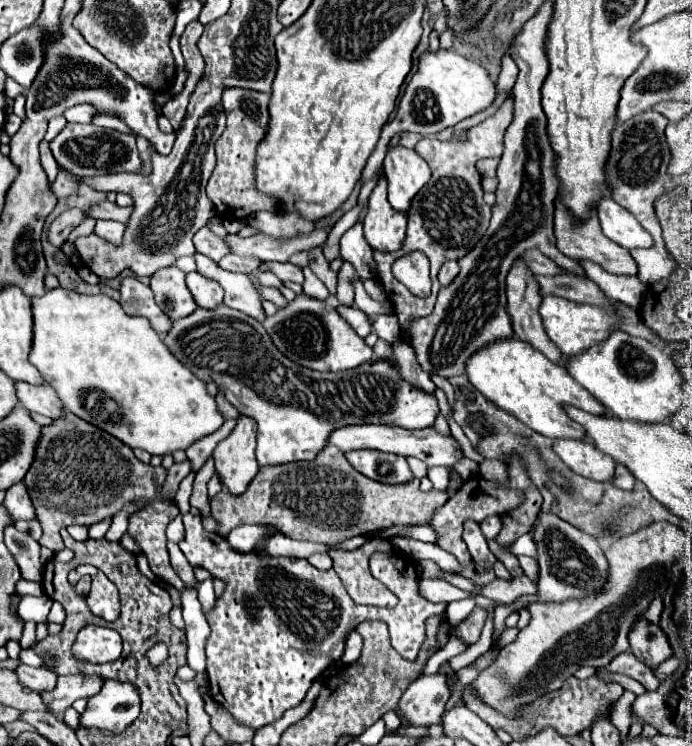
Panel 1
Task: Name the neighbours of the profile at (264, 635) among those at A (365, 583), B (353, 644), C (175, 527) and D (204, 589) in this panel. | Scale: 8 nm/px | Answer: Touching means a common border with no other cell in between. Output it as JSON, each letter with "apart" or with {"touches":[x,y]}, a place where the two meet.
{"A":{"touches":[366,604]},"B":{"touches":[344,645]},"C":{"touches":[184,529]},"D":{"touches":[213,606]}}

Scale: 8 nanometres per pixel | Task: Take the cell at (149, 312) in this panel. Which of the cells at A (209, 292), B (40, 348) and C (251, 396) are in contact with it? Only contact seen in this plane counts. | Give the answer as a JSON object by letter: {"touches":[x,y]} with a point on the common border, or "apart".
{"A":"apart","B":{"touches":[140,316]},"C":{"touches":[168,330]}}

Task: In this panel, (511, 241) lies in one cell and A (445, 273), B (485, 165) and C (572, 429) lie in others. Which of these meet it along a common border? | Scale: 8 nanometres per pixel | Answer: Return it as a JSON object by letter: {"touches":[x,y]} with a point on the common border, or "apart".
{"A":{"touches":[455,277]},"B":{"touches":[497,167]},"C":{"touches":[482,346]}}

